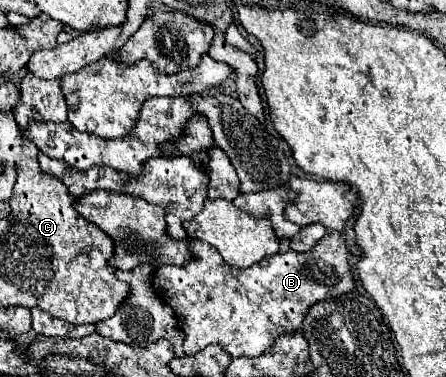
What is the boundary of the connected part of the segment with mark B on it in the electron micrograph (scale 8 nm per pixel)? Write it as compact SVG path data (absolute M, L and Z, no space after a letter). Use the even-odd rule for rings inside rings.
M329 232L329 234L325 234L323 240L319 240L319 244L315 244L315 248L311 248L311 252L303 252L303 254L301 254L301 252L289 250L289 252L285 252L285 254L269 256L269 260L263 260L263 262L259 262L259 264L255 264L255 266L251 266L251 268L245 268L245 270L227 266L227 264L221 260L219 252L217 252L211 244L207 244L207 242L189 240L189 250L193 252L193 254L191 254L191 262L187 262L185 266L165 264L165 266L161 266L161 268L155 272L155 276L153 276L153 288L155 288L157 296L159 296L165 304L169 304L169 306L173 308L175 318L177 318L181 330L185 332L185 344L183 344L183 348L185 348L185 354L187 354L187 356L195 356L195 352L201 352L203 348L207 348L207 346L211 346L211 344L219 344L219 346L221 346L229 356L233 356L233 358L235 358L235 356L261 356L263 352L267 352L267 348L271 348L273 340L277 340L279 336L285 336L285 334L291 334L291 332L297 332L297 330L299 330L299 326L301 326L301 322L303 322L303 316L307 314L307 310L309 310L311 304L321 302L321 300L329 300L329 298L335 298L335 296L339 296L339 294L345 294L345 292L351 292L351 290L353 290L353 276L351 276L351 266L349 266L349 260L347 260L349 250L347 250L345 242L341 240L341 234L339 234L339 232Z

